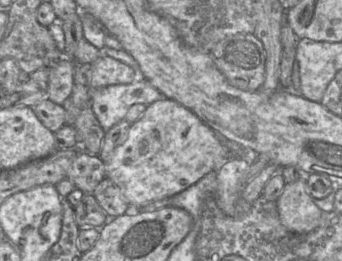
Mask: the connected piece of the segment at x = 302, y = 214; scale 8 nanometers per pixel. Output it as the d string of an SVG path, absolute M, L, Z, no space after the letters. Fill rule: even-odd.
M306 176L286 184L276 201L282 225L297 234L306 234L320 224L323 211L307 191Z

